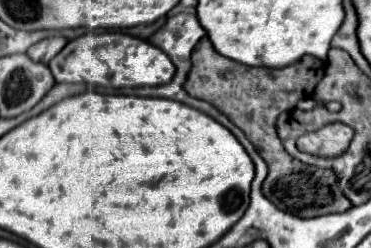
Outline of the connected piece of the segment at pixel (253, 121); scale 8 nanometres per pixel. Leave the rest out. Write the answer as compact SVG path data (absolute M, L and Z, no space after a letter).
M207 36L199 40L191 58L193 58L193 68L185 82L185 90L191 96L207 100L211 104L215 104L215 100L227 100L225 104L229 104L229 100L231 100L231 102L239 104L239 110L231 110L229 106L225 106L223 114L233 118L233 122L239 122L239 118L243 118L243 122L239 122L237 126L245 132L249 142L257 148L257 152L263 156L263 160L269 166L269 176L263 182L263 194L279 210L295 214L299 218L315 218L315 216L323 216L323 214L345 212L351 208L349 198L341 192L341 188L337 184L337 174L327 174L327 170L323 170L323 168L309 166L309 164L303 164L303 162L291 158L287 154L287 150L283 150L283 144L279 142L277 132L275 132L275 122L277 122L279 114L295 108L295 104L301 98L305 98L307 94L311 94L315 90L315 86L319 84L319 80L323 78L323 72L311 70L311 62L315 62L315 58L301 58L299 62L291 64L289 68L279 68L279 70L251 68L251 66L243 66L235 60L221 56L213 48L213 44L209 42Z

